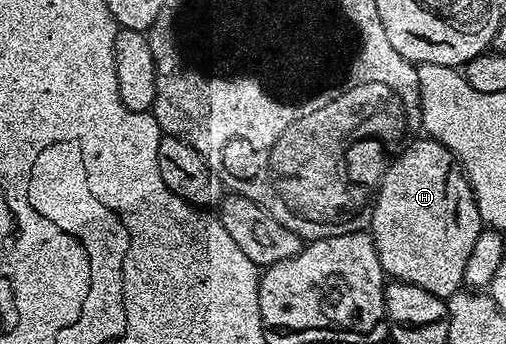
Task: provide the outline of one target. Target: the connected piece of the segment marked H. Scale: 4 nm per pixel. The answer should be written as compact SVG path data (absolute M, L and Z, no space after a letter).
M428 136L418 137L409 143L389 163L383 180L377 188L373 204L371 233L379 256L379 264L390 279L410 282L435 296L448 300L453 293L462 289L464 268L470 259L471 248L475 246L483 223L479 216L477 202L468 176L461 169L449 149Z

